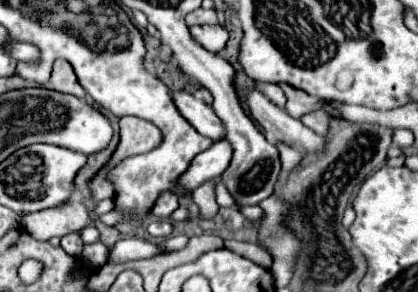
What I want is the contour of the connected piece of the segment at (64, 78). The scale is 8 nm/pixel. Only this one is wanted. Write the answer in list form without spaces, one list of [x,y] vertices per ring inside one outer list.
[[[57,59],[53,63],[53,71],[47,83],[43,83],[43,87],[53,89],[53,91],[61,91],[61,93],[71,93],[75,97],[85,99],[85,91],[77,81],[77,75],[73,71],[73,67],[65,61],[65,59]]]

